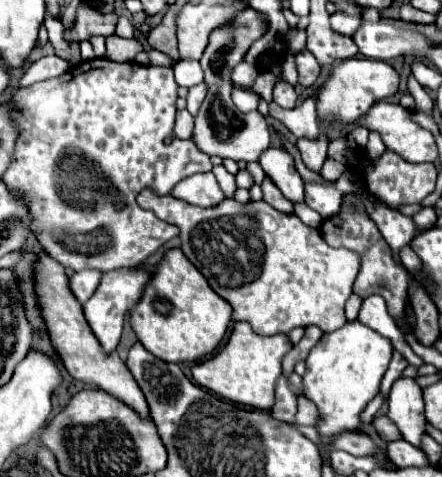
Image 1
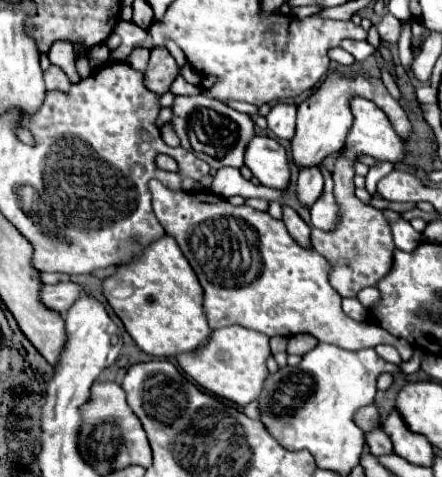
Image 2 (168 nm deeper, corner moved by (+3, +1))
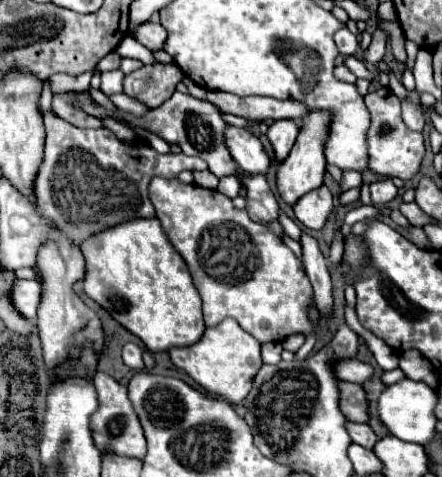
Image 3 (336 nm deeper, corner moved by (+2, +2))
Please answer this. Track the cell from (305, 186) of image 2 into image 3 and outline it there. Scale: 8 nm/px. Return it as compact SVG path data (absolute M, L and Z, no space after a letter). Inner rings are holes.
M320 187L318 191L310 191L306 193L296 205L294 205L294 213L296 213L296 219L312 229L312 231L322 231L326 221L328 221L328 215L332 213L334 209L334 203L332 203L332 193L328 191L328 187Z

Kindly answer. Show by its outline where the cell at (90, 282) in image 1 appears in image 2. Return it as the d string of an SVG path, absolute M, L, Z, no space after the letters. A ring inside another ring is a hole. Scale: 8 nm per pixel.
M61 282L53 286L43 286L41 298L47 308L55 308L57 312L65 314L83 292L83 286L77 282Z

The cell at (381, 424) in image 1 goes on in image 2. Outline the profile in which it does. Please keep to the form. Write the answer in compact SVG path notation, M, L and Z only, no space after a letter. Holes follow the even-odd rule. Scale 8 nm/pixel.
M369 404L365 408L361 408L355 416L355 422L357 426L363 430L363 432L373 432L377 428L381 428L381 422L379 422L379 412L375 408L375 404Z

